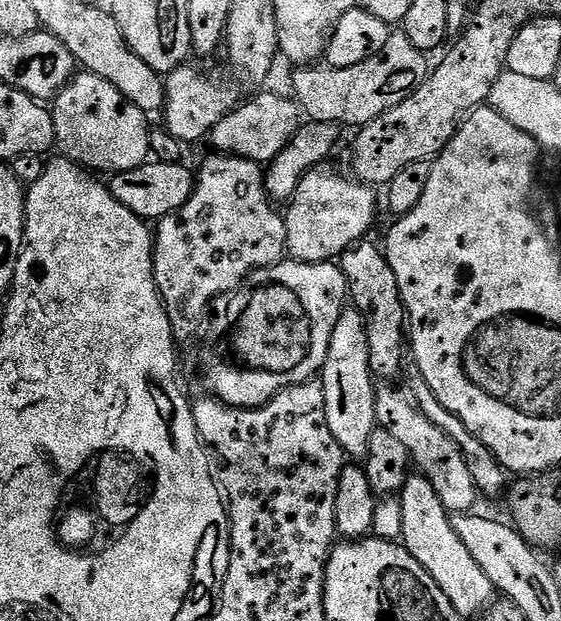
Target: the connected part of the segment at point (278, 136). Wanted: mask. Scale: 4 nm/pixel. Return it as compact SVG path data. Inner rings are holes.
M258 92L249 100L243 101L234 107L228 116L224 116L224 120L220 120L220 124L216 124L210 130L208 139L209 145L214 145L213 149L220 154L229 154L235 158L243 158L244 160L252 160L259 164L268 164L276 156L280 156L280 152L284 152L284 148L288 148L288 144L294 136L296 136L300 127L300 107L297 102L289 97L281 98L278 94L266 94L267 92Z

